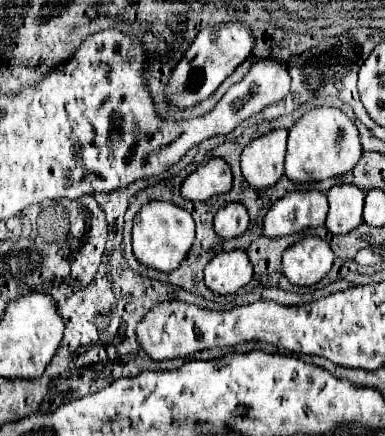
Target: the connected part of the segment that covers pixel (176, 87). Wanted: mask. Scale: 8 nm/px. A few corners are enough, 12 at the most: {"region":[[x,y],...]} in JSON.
{"region":[[244,24],[204,28],[164,86],[190,108],[206,100],[248,58]]}

